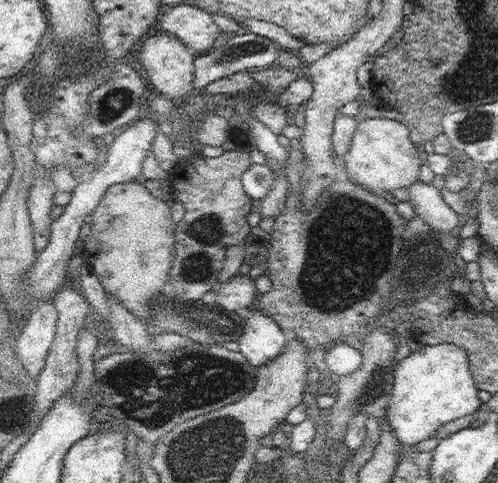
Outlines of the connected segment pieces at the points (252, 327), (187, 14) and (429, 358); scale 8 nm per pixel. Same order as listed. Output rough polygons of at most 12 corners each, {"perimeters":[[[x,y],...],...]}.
{"perimeters":[[[262,310],[245,311],[240,352],[260,367],[289,337]],[[191,1],[165,8],[157,28],[195,55],[223,34]],[[423,345],[398,362],[384,410],[411,446],[481,403],[466,352]]]}

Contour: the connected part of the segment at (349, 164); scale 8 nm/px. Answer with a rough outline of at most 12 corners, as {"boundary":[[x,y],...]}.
{"boundary":[[399,120],[356,126],[343,176],[376,195],[409,188],[421,159]]}

